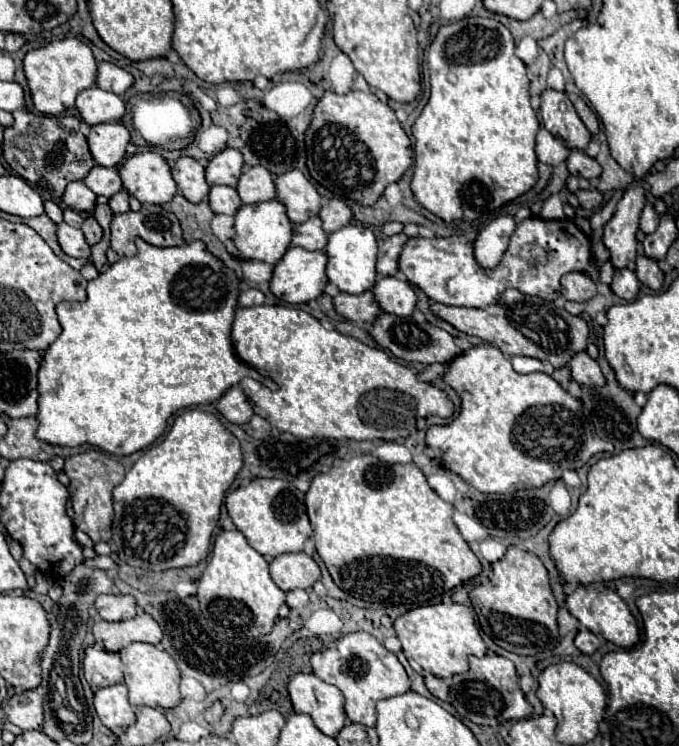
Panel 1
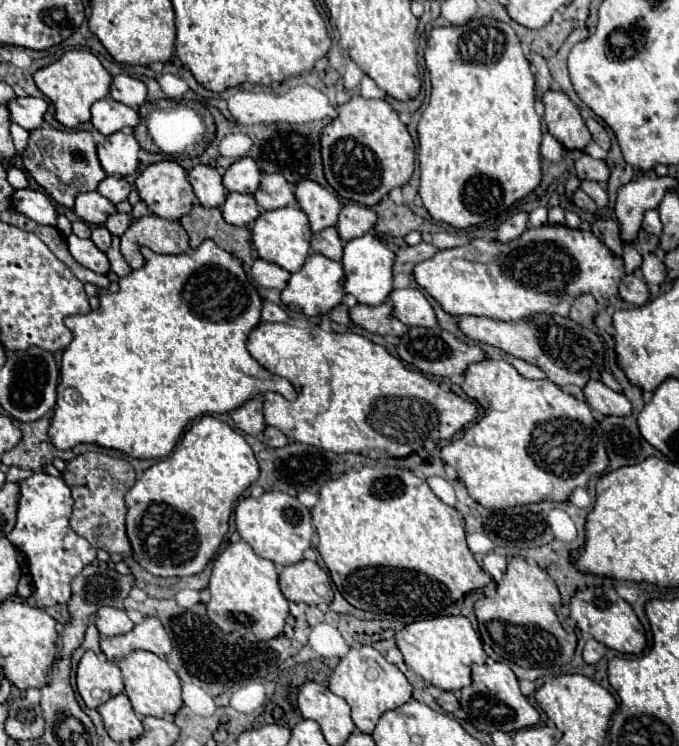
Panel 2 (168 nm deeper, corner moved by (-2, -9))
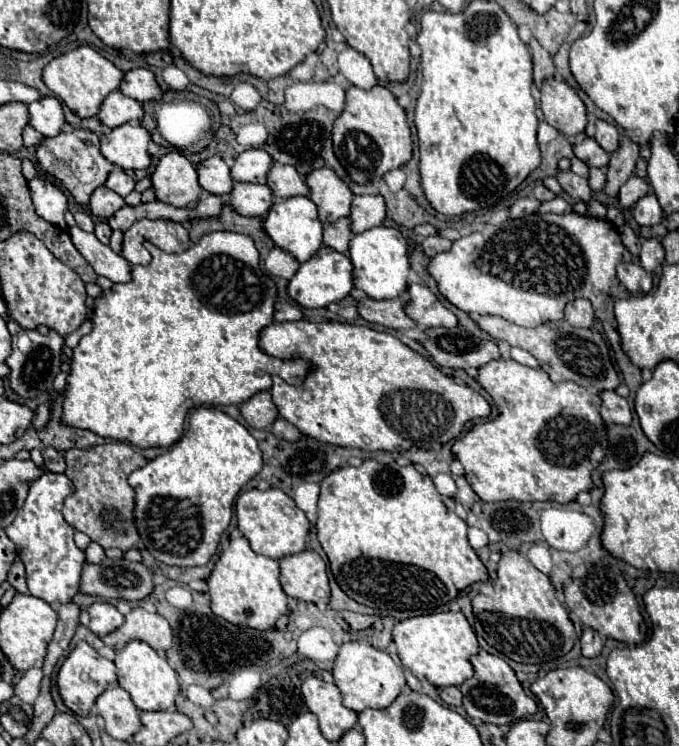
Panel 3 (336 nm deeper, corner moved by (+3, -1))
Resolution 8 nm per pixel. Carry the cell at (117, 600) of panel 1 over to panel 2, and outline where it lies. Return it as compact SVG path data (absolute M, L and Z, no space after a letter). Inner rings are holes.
M100 607L96 613L96 627L102 637L116 637L132 631L134 623L128 619L126 611L116 607Z

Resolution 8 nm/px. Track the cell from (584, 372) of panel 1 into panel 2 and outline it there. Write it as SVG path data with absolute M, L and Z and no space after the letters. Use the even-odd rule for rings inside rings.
M588 381L588 385L584 387L584 395L586 395L588 405L604 417L608 417L608 415L630 415L632 413L630 401L624 395L606 387L602 381Z

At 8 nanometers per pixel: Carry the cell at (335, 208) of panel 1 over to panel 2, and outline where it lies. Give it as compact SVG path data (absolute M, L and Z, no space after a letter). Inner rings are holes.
M344 205L340 211L340 221L336 225L342 241L352 241L356 237L366 235L376 227L378 215L372 207L364 205Z

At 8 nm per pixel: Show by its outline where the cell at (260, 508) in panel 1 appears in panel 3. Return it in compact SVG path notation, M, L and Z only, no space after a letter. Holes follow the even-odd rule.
M251 489L242 492L236 500L235 515L239 531L249 541L251 549L259 555L281 559L306 549L309 521L305 513L295 505L295 501L281 489Z

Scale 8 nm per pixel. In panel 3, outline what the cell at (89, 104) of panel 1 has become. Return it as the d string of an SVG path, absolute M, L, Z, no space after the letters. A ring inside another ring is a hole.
M113 91L109 93L101 107L99 107L99 113L97 113L97 119L113 129L113 127L119 127L123 123L129 123L129 121L137 121L143 117L143 107L139 101L123 95L121 91Z

